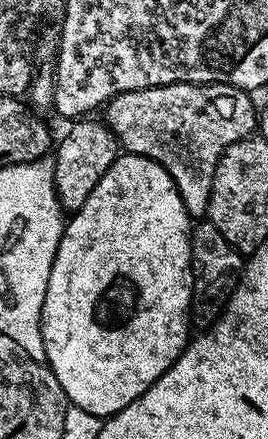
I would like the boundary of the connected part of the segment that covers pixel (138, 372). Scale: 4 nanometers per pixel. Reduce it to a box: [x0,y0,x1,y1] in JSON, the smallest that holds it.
[43,152,196,420]

